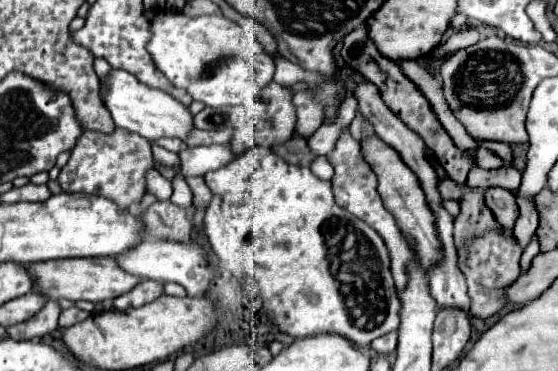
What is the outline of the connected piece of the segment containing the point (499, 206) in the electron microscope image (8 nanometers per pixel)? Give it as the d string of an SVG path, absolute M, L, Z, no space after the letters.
M489 187L485 189L485 203L493 211L495 219L501 223L505 229L513 229L513 223L519 215L515 195L503 187Z

